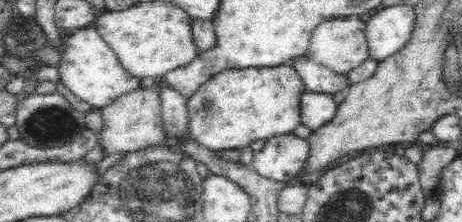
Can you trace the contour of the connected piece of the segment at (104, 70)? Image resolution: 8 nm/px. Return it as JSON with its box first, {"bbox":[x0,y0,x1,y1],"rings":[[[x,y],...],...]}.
{"bbox":[58,26,141,108],"rings":[[[92,26],[69,31],[63,39],[64,47],[60,53],[58,73],[60,81],[78,99],[86,101],[92,108],[102,108],[121,95],[140,88],[141,79],[130,75],[119,62],[117,55]]]}

